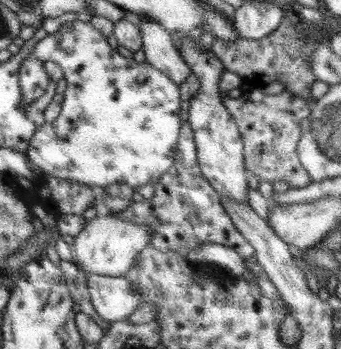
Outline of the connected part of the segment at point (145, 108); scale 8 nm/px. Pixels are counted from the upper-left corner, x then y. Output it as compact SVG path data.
M68 18L58 31L47 34L46 38L36 44L31 55L21 64L21 90L30 86L30 72L34 70L36 60L52 60L59 64L66 84L58 118L55 122L42 125L24 151L30 162L42 170L42 175L45 178L72 180L90 188L125 183L138 190L148 183L156 185L177 157L177 142L183 125L179 114L179 85L146 60L138 63L134 58L120 55L110 47L99 30L77 18Z

